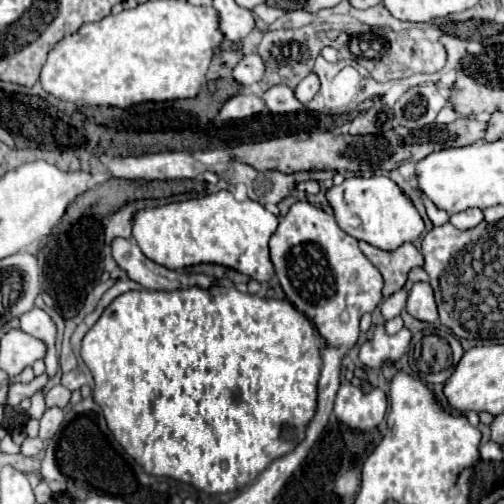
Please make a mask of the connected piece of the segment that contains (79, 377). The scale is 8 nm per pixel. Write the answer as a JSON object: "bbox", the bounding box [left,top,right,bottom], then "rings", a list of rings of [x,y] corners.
{"bbox":[62,369,88,391],"rings":[[[78,369],[62,375],[62,385],[68,387],[70,391],[76,391],[76,389],[80,389],[80,387],[86,385],[86,383],[88,383],[88,381],[86,381],[86,375],[84,375],[82,371],[78,371]]]}

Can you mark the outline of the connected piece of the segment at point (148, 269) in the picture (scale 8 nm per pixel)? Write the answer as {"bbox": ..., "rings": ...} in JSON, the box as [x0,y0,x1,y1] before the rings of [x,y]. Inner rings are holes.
{"bbox":[110,237,216,291],"rings":[[[116,237],[112,239],[110,247],[112,247],[112,259],[116,261],[116,265],[122,271],[126,271],[128,279],[140,283],[144,289],[174,291],[174,289],[188,289],[192,285],[200,285],[208,289],[212,283],[216,283],[206,275],[182,275],[178,271],[170,271],[162,265],[156,265],[130,239]]]}

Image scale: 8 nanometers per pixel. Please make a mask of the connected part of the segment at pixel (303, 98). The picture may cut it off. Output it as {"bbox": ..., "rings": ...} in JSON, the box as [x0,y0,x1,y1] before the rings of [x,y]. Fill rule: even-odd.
{"bbox":[294,73,320,106],"rings":[[[310,73],[308,77],[304,77],[304,79],[296,85],[294,93],[296,93],[296,99],[298,99],[303,106],[306,106],[308,102],[310,102],[310,99],[318,93],[318,89],[320,89],[320,81],[318,81],[318,77],[316,77],[314,73]]]}

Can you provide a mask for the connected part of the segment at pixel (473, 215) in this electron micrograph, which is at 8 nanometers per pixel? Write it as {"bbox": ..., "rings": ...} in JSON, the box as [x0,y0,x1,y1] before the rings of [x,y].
{"bbox":[450,209,484,231],"rings":[[[466,209],[466,211],[462,211],[462,213],[452,215],[452,217],[450,217],[450,223],[452,223],[456,229],[466,231],[466,229],[476,227],[482,219],[484,219],[484,215],[482,215],[480,209]]]}

